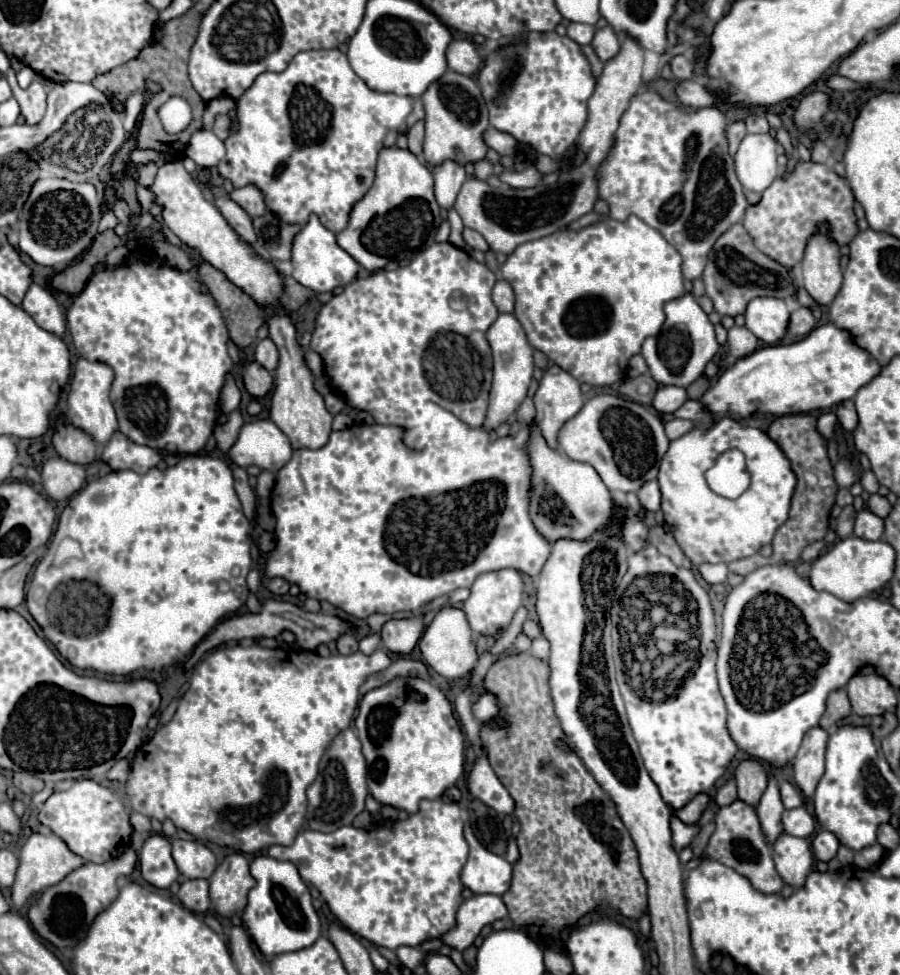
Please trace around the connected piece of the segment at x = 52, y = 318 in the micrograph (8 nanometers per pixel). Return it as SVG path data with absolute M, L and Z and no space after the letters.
M31 283L21 307L25 313L29 313L33 317L33 321L39 327L43 327L59 337L65 333L65 317L59 309L55 297L51 295L51 291L47 291L45 287Z

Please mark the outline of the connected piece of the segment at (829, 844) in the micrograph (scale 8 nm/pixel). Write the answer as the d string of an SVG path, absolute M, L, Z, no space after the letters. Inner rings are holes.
M819 831L813 839L813 853L819 861L831 861L839 849L839 839L831 831Z

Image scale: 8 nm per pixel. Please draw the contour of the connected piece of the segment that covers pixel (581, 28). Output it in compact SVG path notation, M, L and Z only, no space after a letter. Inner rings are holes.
M569 23L567 35L573 41L577 41L579 45L589 45L593 35L595 35L595 27L593 25L585 25L585 23Z

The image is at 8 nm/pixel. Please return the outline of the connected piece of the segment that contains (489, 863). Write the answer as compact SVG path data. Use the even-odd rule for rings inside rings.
M469 822L465 824L464 837L469 846L469 855L465 867L461 869L461 883L473 893L503 895L509 889L511 863L481 847Z

